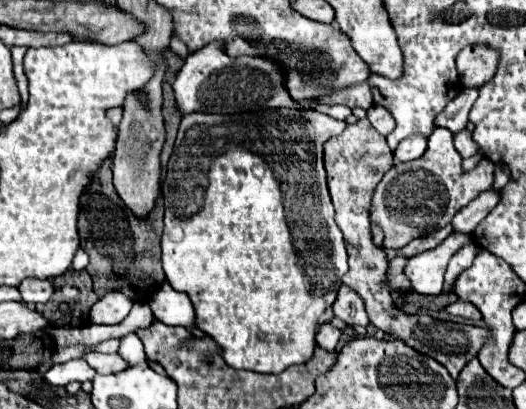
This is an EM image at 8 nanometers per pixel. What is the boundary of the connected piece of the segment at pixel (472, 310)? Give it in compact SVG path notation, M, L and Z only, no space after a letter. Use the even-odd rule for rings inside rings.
M457 300L457 302L449 304L445 310L447 310L449 314L453 314L453 316L463 316L463 318L471 318L471 320L481 320L481 312L479 312L473 304L463 302L463 300Z

